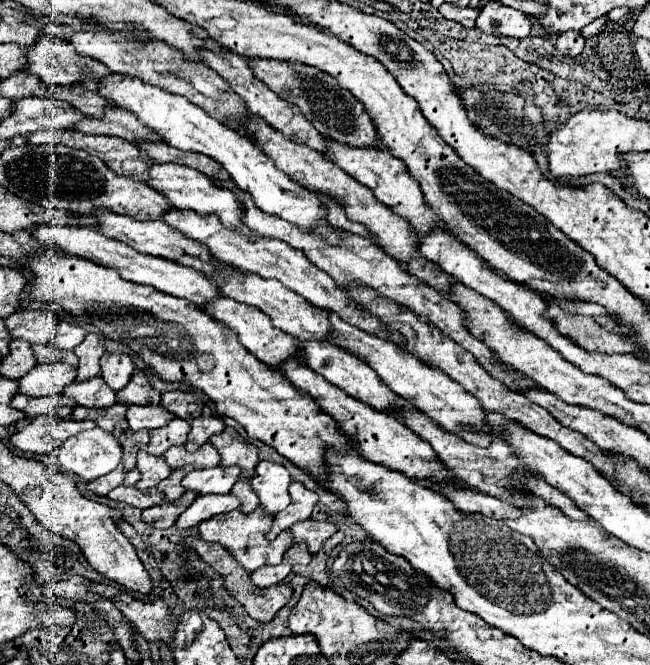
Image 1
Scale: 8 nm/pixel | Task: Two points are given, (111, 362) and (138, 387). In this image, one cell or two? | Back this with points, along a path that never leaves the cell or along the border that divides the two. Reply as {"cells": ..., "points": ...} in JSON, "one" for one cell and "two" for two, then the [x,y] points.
{"cells":"two","points":[[117,392],[120,392],[128,385],[136,371]]}

